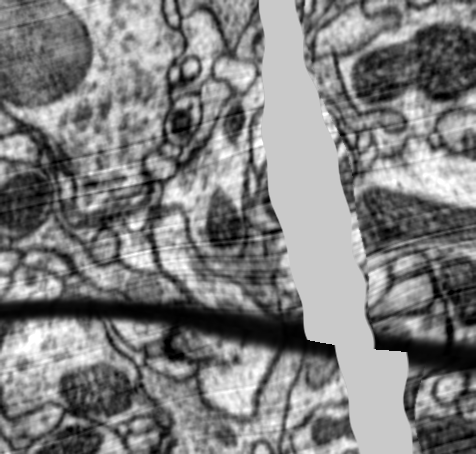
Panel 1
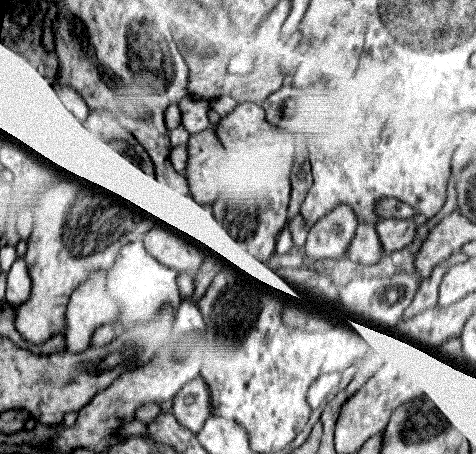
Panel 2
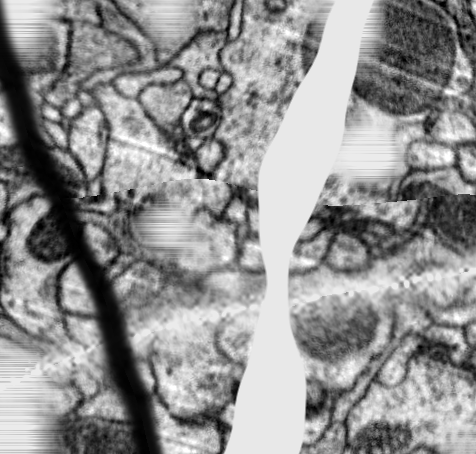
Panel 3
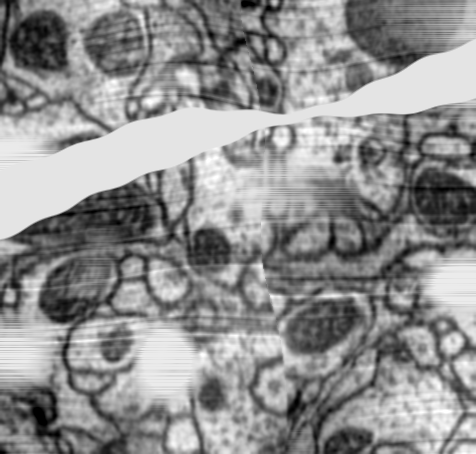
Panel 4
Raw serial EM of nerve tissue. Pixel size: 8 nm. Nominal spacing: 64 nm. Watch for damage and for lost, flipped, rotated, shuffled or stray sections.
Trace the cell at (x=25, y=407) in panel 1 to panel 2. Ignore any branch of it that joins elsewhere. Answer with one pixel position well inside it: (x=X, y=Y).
(x=396, y=383)

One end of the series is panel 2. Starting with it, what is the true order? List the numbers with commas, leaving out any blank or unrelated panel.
2, 4, 3, 1

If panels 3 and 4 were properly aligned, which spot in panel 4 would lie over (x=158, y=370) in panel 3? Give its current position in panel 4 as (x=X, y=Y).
(x=202, y=419)

